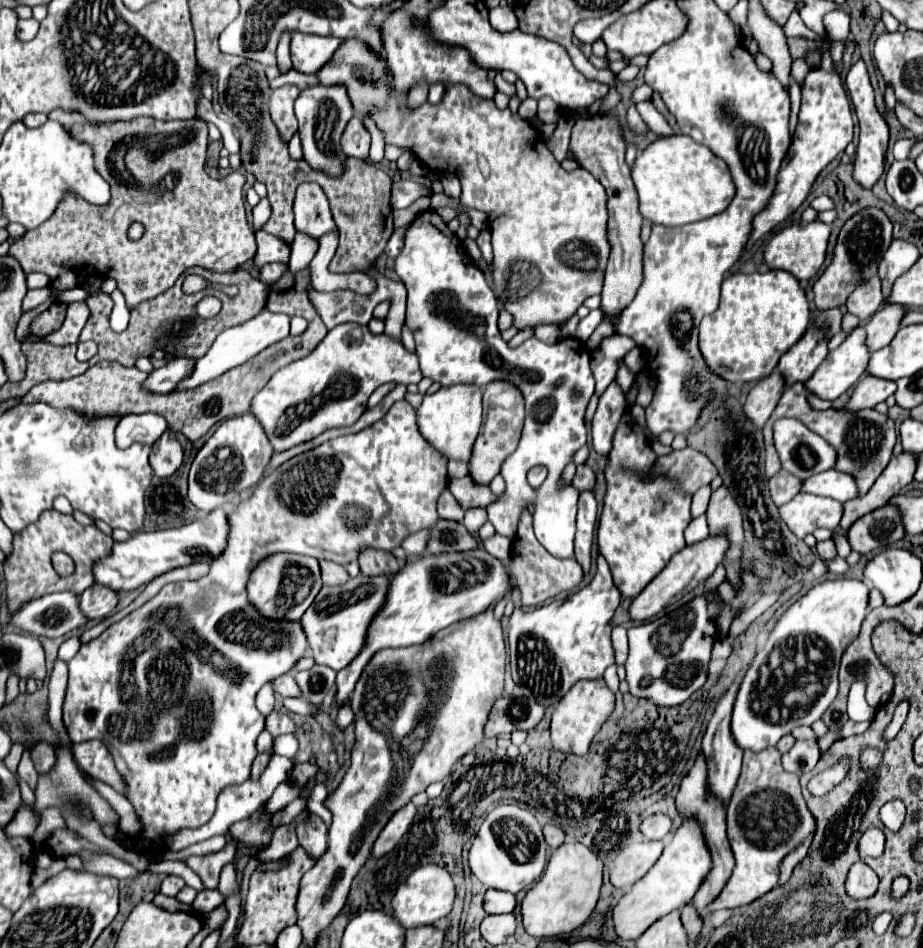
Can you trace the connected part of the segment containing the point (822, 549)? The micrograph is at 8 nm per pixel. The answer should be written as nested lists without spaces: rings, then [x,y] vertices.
[[[833,539],[817,543],[817,553],[819,553],[821,559],[835,559],[835,557],[837,557],[837,549],[835,549]]]

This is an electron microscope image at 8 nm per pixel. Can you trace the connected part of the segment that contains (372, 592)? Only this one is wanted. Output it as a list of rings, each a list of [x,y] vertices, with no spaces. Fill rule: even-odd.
[[[357,575],[339,587],[323,585],[313,605],[301,617],[301,625],[313,651],[315,663],[327,665],[333,671],[341,671],[361,653],[361,647],[365,645],[365,631],[369,631],[373,615],[381,611],[381,605],[385,605],[385,589],[389,587],[389,577],[391,575]]]

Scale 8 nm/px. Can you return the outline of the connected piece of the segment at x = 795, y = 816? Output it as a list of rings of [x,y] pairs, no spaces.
[[[767,747],[761,753],[745,751],[743,771],[741,771],[739,783],[735,787],[733,799],[729,803],[729,815],[727,815],[727,837],[729,837],[729,843],[733,847],[737,865],[733,869],[733,875],[731,875],[729,883],[725,885],[725,891],[707,907],[707,911],[743,907],[743,905],[753,903],[755,899],[759,899],[767,891],[771,891],[779,881],[779,863],[781,863],[781,859],[785,855],[789,855],[789,851],[797,849],[813,831],[815,831],[815,819],[813,819],[811,811],[807,809],[805,799],[801,795],[799,777],[793,775],[793,773],[787,773],[781,767],[779,749],[777,747]]]

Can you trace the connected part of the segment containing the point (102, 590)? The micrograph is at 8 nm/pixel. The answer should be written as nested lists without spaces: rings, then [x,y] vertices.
[[[93,585],[81,593],[81,611],[89,619],[103,619],[109,613],[115,611],[117,607],[117,591],[103,587],[103,585]]]

